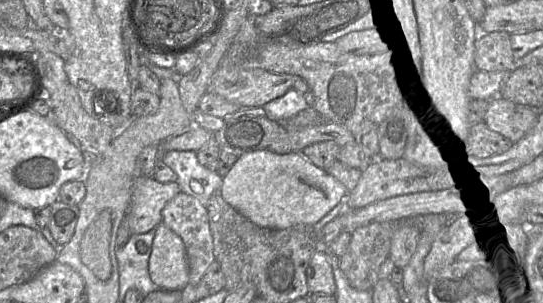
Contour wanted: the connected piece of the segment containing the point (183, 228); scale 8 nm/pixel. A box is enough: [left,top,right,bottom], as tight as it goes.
[162,192,215,285]

